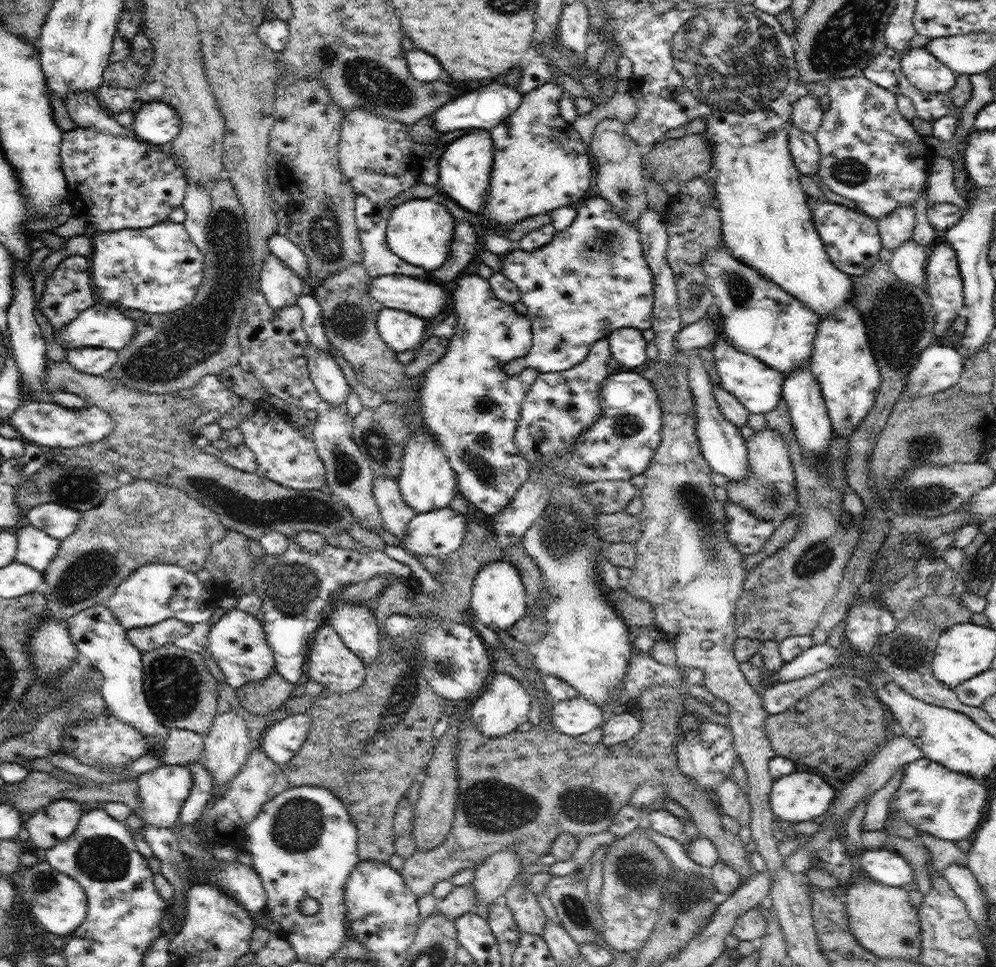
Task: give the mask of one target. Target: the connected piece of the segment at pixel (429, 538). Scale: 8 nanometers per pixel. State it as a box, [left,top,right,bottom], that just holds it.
[401,506,470,557]

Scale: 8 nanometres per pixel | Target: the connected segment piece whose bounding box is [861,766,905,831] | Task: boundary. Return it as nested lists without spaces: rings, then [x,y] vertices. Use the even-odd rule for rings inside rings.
[[[901,766],[886,782],[886,786],[877,790],[866,805],[865,817],[862,820],[861,828],[867,831],[885,829],[885,822],[889,814],[889,801],[900,787],[905,766]]]

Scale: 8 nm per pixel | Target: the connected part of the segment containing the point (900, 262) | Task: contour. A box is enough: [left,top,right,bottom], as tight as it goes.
[889,240,932,290]

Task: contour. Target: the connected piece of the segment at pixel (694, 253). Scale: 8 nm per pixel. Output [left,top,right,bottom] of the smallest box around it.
[664,192,724,326]

